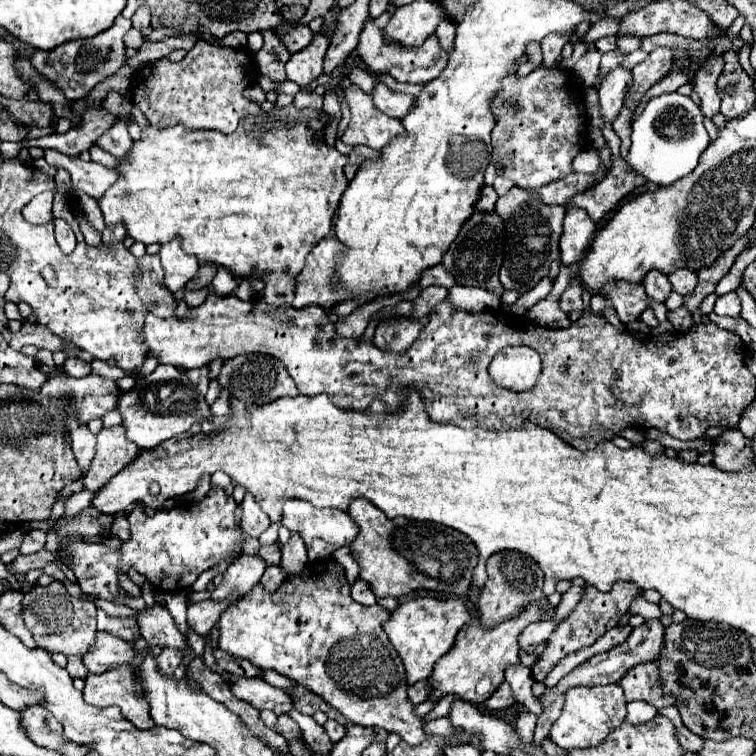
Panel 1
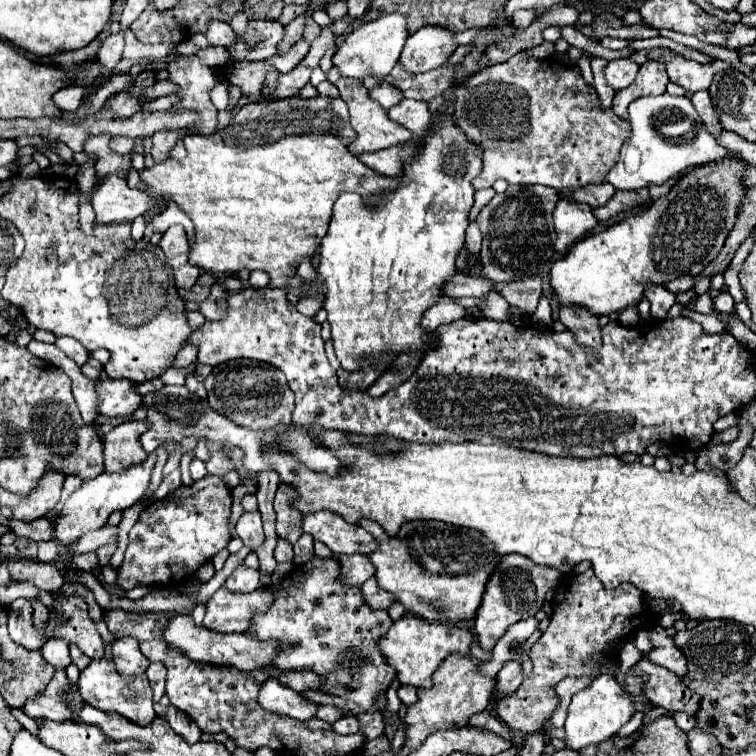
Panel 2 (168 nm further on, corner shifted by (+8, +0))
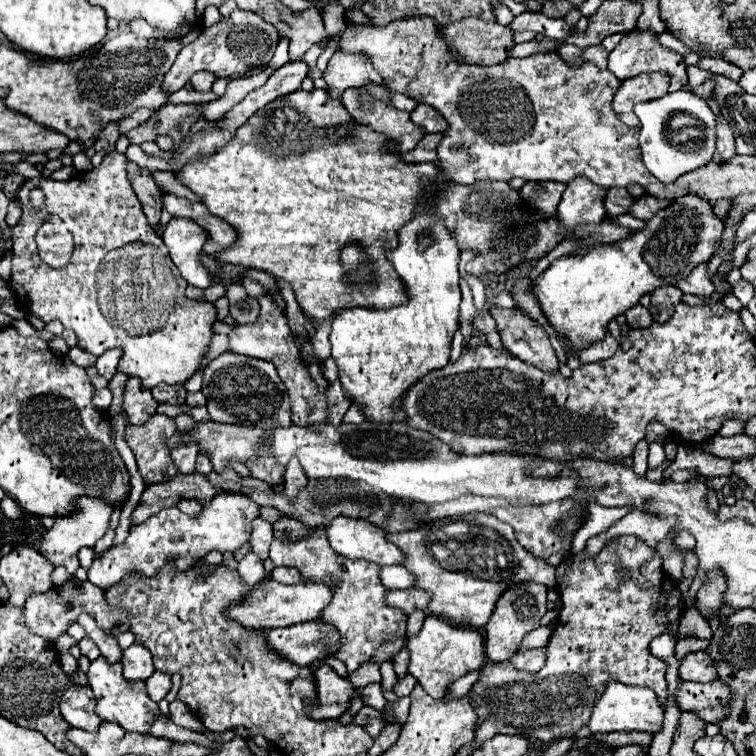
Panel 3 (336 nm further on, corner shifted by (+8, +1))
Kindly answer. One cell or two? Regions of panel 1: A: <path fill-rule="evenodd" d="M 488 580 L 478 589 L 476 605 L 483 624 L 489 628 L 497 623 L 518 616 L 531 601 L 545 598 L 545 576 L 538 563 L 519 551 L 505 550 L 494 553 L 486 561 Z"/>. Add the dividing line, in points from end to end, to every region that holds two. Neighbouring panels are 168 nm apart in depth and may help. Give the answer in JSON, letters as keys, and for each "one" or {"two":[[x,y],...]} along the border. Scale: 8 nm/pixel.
{"A":"one"}

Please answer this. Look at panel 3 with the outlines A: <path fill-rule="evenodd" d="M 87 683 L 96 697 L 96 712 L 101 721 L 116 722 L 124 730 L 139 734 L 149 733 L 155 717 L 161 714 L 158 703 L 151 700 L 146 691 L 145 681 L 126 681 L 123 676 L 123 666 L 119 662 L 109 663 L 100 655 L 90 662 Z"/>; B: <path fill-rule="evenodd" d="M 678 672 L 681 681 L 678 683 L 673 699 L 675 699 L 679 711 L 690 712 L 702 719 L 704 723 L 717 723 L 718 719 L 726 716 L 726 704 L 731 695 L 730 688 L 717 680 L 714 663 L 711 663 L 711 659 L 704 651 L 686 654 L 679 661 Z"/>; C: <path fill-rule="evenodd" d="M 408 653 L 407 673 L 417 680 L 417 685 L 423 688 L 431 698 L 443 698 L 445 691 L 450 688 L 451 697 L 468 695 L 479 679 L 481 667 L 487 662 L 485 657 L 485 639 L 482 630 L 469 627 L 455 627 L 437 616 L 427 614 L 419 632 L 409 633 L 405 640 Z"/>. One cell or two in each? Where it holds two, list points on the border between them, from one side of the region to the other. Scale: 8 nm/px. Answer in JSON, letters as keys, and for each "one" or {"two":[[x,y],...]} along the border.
{"A":"one","B":{"two":[[716,679],[707,682],[681,680]]},"C":{"two":[[480,669],[477,668],[464,673],[450,687]]}}

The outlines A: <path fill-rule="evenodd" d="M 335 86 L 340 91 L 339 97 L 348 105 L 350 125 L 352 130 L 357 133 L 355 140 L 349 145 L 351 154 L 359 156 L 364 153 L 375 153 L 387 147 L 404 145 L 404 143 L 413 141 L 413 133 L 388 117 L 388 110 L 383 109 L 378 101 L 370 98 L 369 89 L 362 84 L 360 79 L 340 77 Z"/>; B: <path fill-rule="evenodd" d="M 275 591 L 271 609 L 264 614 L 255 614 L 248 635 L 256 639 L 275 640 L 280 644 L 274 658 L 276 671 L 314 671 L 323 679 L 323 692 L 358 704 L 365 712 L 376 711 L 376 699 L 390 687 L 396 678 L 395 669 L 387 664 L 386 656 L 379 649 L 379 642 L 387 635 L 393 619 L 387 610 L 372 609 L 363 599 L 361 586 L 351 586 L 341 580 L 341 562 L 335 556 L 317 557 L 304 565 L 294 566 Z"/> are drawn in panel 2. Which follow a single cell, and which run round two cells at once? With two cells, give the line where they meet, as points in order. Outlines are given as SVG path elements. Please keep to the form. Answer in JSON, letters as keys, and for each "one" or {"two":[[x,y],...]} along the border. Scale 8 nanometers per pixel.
{"A":"one","B":"one"}

